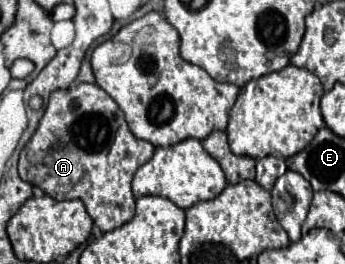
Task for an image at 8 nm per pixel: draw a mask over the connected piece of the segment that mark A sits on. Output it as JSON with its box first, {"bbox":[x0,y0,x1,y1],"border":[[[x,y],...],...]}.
{"bbox":[19,84,153,232],"border":[[[75,84],[51,94],[33,138],[21,150],[19,176],[55,200],[83,200],[101,232],[109,232],[133,218],[131,180],[153,152],[153,144],[131,134],[123,112],[103,88],[97,84]]]}

